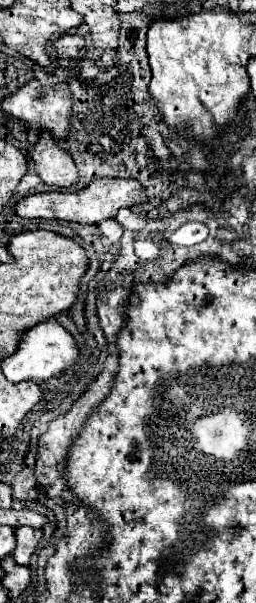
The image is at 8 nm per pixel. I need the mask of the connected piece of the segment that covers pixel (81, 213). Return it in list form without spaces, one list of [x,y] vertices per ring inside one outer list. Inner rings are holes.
[[[98,178],[78,192],[30,194],[16,204],[16,214],[22,218],[44,218],[44,220],[58,218],[58,220],[80,222],[80,224],[98,224],[102,220],[114,218],[120,208],[132,208],[144,202],[148,202],[148,196],[140,182],[128,178]]]

